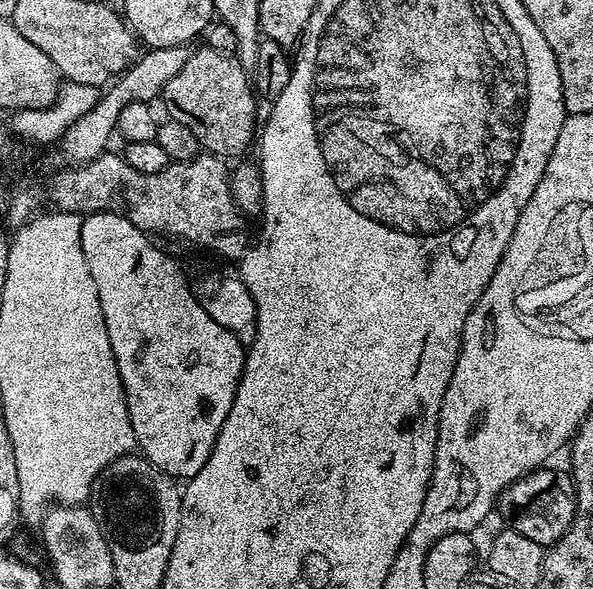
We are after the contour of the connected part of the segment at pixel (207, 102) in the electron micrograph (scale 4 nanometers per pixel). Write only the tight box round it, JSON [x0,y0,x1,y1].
[162,45,258,160]

